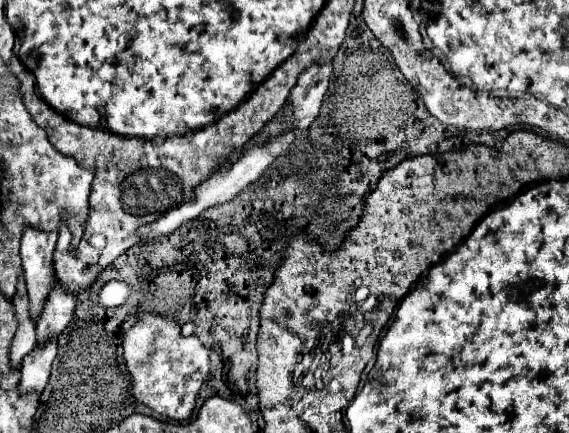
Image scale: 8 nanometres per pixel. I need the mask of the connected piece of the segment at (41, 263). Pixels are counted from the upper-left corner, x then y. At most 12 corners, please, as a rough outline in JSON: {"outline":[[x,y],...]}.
{"outline":[[30,226],[20,256],[32,320],[54,284],[58,232]]}

